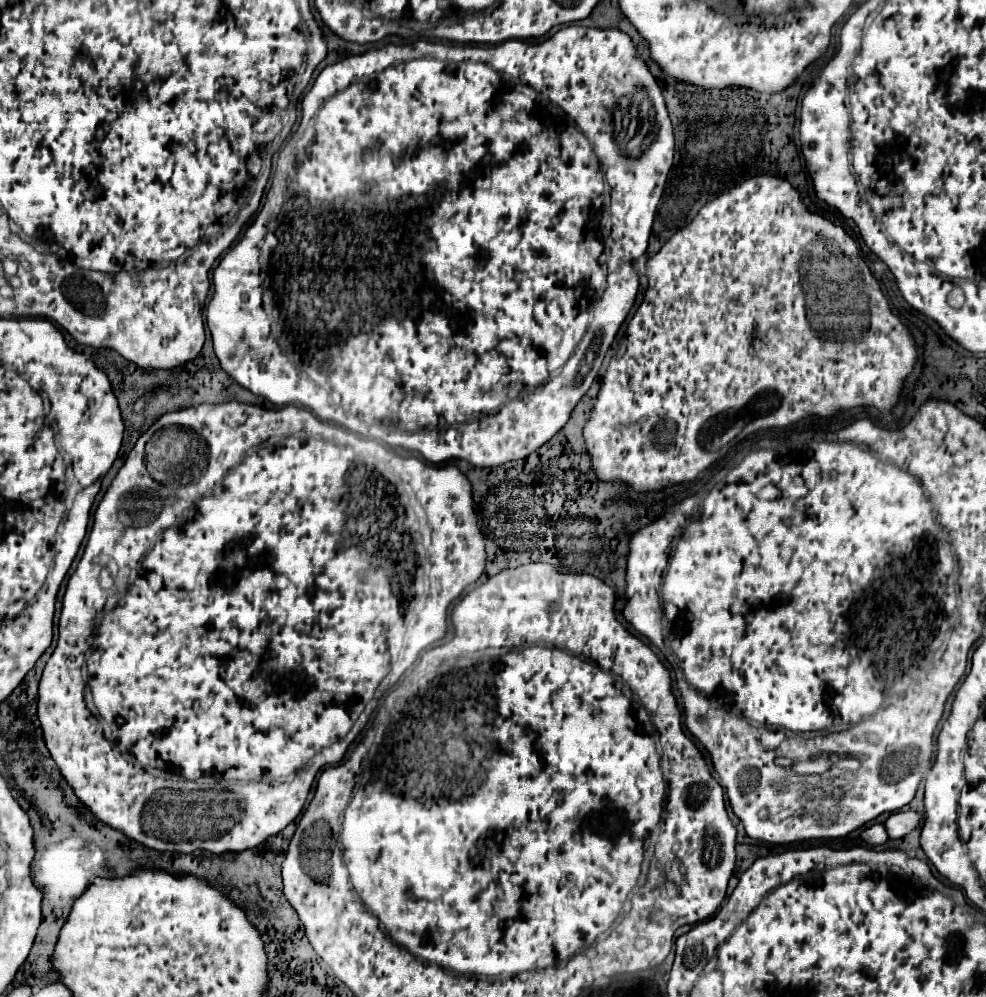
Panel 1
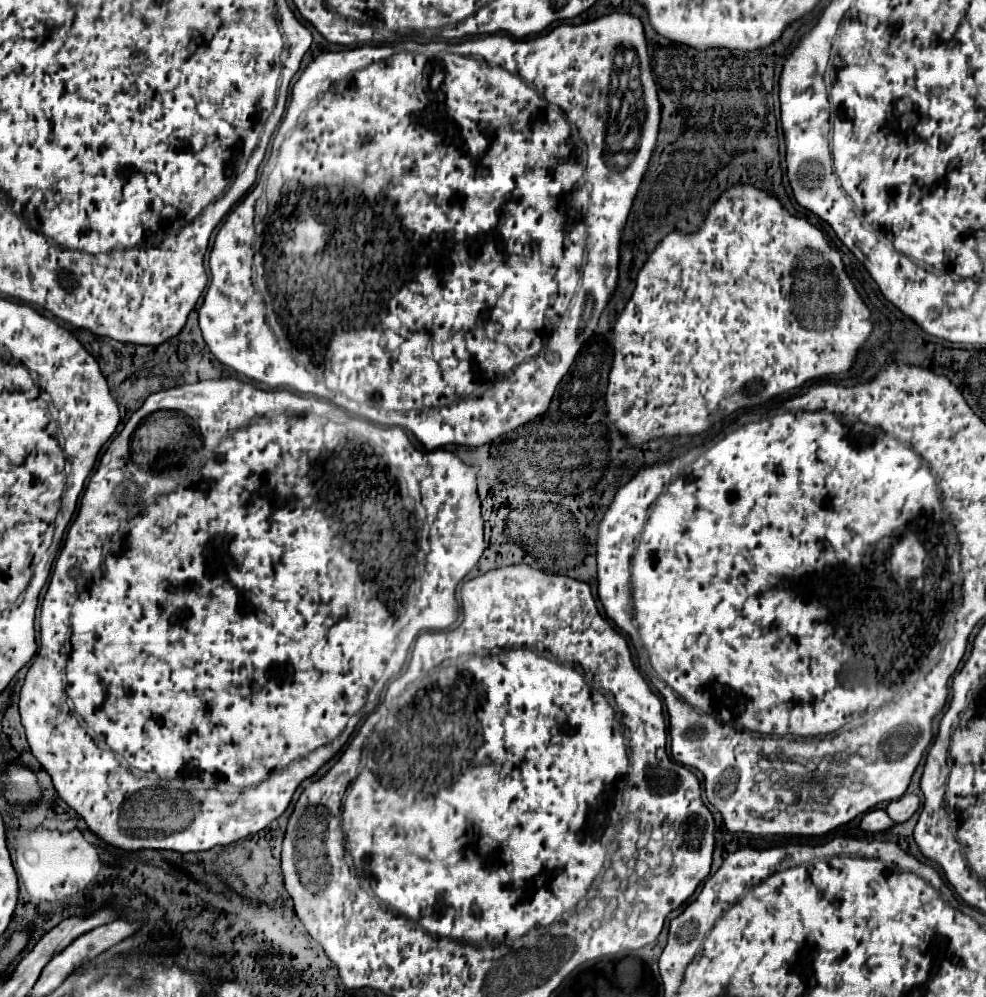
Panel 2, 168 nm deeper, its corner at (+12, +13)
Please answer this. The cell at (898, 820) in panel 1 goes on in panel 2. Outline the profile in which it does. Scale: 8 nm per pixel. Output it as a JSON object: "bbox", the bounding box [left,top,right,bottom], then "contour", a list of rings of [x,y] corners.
{"bbox":[886,795,920,823],"contour":[[[902,795],[900,799],[896,799],[896,801],[886,805],[886,813],[896,823],[904,823],[916,813],[918,807],[920,807],[920,799],[916,795]]]}

